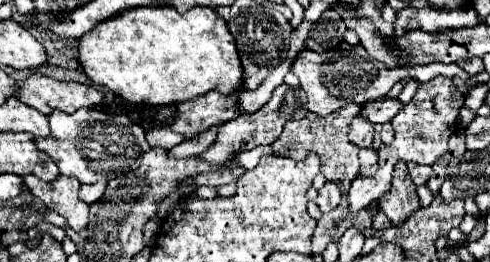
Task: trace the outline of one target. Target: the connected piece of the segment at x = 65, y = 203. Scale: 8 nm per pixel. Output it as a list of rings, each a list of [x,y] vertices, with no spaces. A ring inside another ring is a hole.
[[[28,175],[28,177],[24,177],[24,181],[26,181],[28,191],[34,197],[42,199],[48,209],[62,215],[66,219],[66,223],[76,233],[86,229],[86,225],[88,225],[88,209],[90,207],[84,201],[80,201],[80,197],[78,197],[80,183],[76,179],[60,175],[56,181],[44,183],[38,177]]]

